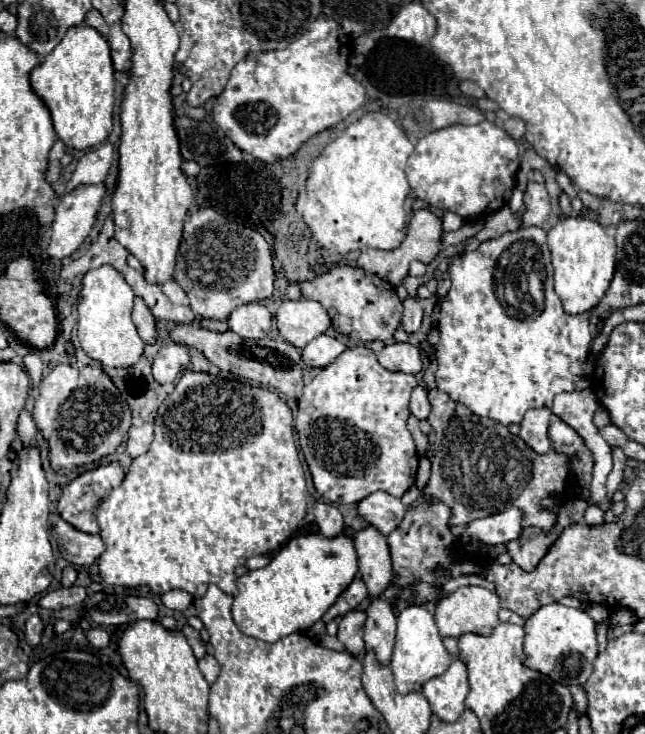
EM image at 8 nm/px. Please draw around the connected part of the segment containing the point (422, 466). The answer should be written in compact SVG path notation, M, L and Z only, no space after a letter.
M421 458L419 460L419 470L417 470L417 482L415 482L415 486L419 488L419 492L423 492L423 488L427 486L429 474L431 474L431 464L429 464L427 458Z

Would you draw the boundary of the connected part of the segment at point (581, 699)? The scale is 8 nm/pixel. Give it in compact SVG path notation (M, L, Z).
M571 686L569 690L571 690L571 696L573 696L573 700L575 700L577 710L579 710L579 712L585 712L585 708L587 708L587 694L585 694L583 686Z

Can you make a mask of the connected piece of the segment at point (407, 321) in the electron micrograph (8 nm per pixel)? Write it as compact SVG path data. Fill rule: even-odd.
M409 296L403 302L403 330L407 334L417 332L421 328L421 318L423 318L423 308L419 306L419 300Z

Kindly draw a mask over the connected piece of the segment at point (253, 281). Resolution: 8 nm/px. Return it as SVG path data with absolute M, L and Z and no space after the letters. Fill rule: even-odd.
M199 208L185 220L175 282L189 296L195 314L201 318L227 320L237 308L237 302L259 302L269 298L273 280L271 248L257 230L231 222L211 208Z

